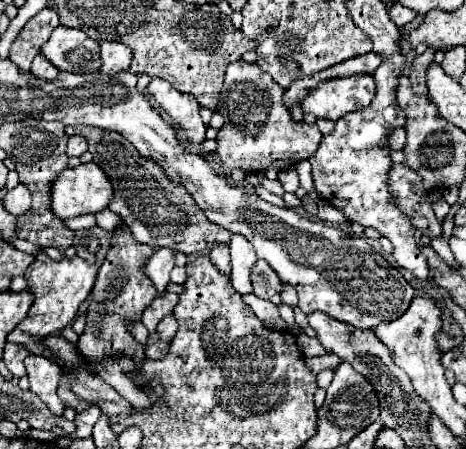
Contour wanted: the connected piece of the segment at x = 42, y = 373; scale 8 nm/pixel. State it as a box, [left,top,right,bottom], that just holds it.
[25,355,65,415]

